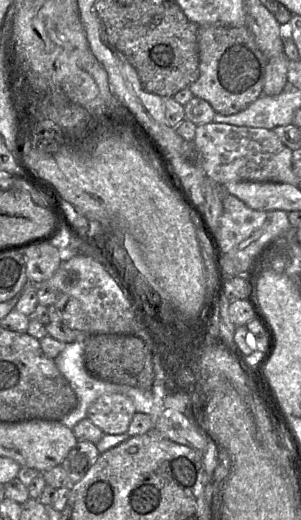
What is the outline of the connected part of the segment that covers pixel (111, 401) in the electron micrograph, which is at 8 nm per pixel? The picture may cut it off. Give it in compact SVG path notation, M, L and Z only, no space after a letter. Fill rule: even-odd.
M112 393L100 396L91 404L86 418L106 435L121 435L127 433L135 414L130 398Z

